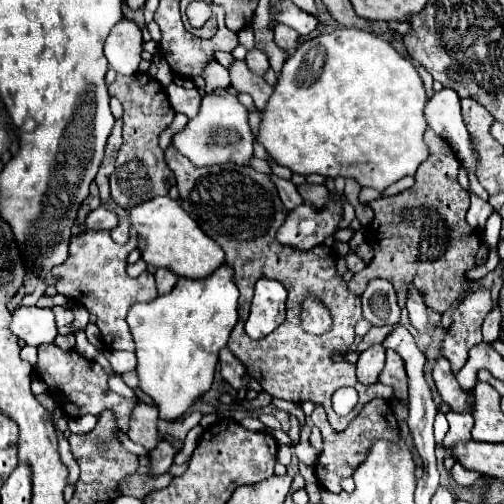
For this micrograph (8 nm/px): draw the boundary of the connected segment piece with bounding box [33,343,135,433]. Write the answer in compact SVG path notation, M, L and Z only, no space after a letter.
M45 343L39 345L39 359L35 363L35 373L47 383L49 393L61 403L59 407L69 415L69 417L83 417L83 415L99 415L103 409L113 409L117 415L117 423L121 431L127 431L129 425L129 415L135 407L133 399L125 399L117 393L113 393L107 385L109 375L103 371L103 367L95 361L83 359L75 349L61 349L55 343Z

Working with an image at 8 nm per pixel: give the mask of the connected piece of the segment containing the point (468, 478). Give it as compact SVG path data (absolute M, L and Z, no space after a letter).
M459 465L451 469L451 475L453 475L453 479L455 479L459 485L473 485L477 479L481 479L479 473L469 471L469 469L465 469L465 467L459 467Z

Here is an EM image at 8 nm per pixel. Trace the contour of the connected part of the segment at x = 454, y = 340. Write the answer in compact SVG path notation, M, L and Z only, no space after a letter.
M487 289L471 291L459 303L457 311L453 313L453 325L449 327L441 347L441 353L445 359L449 359L451 369L459 371L469 359L469 349L483 341L481 325L491 307L493 301Z

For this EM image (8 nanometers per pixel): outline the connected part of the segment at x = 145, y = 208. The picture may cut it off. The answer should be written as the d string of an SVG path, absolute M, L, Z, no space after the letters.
M167 195L153 197L149 201L131 207L129 221L131 221L131 229L135 229L145 243L143 261L151 267L167 267L173 269L179 277L201 279L201 275L209 275L225 259L217 243L213 243L213 239L207 239L201 227L183 211L183 207Z

